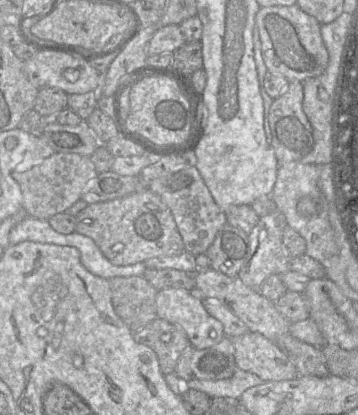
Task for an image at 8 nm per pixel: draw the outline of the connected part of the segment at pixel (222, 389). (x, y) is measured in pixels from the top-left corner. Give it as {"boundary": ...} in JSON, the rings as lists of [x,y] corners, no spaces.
{"boundary":[[[236,368],[234,374],[228,379],[184,381],[179,378],[179,390],[180,393],[185,393],[189,389],[196,389],[206,393],[210,398],[230,397],[239,399],[246,390],[262,382],[257,375]]]}

